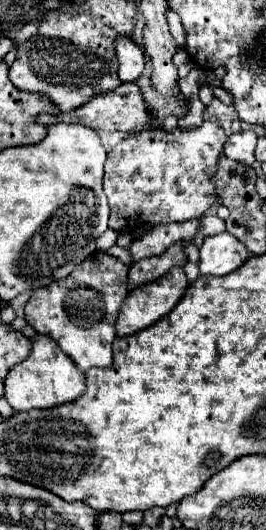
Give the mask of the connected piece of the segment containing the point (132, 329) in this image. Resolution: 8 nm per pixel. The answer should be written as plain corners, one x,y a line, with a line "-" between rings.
173,267
169,269
169,273
165,273
165,277
159,277
157,281
145,283
133,291
129,291
125,303
119,309
119,317
117,317
117,335
119,337
127,337
127,335
135,335
139,331
143,331
145,327
157,323
161,317
165,317
183,297
185,289
187,289
187,277
185,271
181,267

